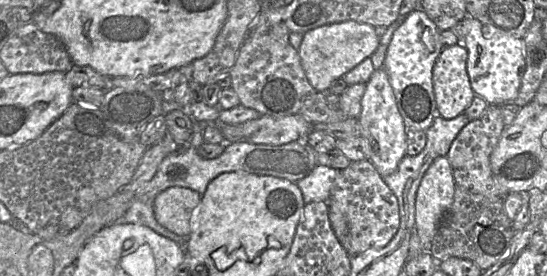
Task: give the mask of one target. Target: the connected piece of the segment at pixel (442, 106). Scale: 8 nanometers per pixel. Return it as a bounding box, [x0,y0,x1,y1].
[432,42,475,119]

